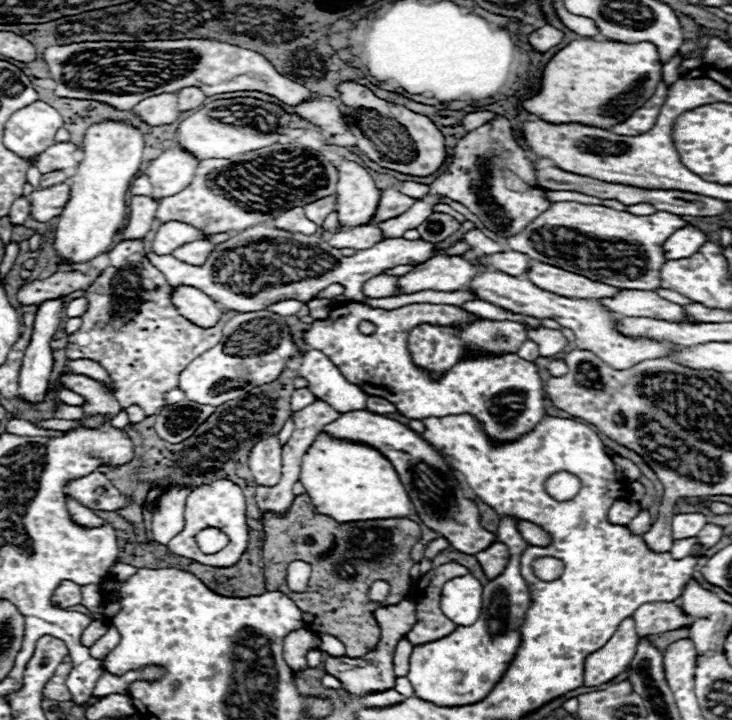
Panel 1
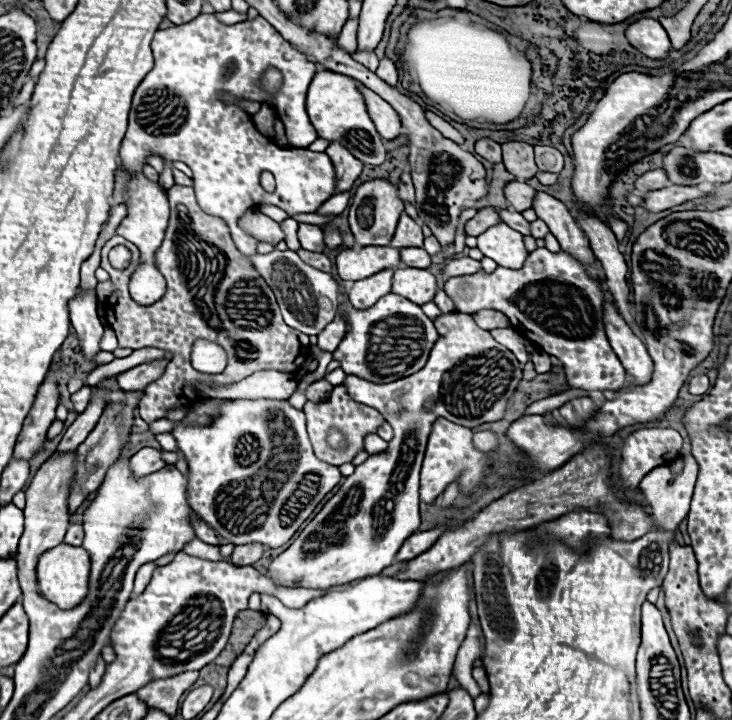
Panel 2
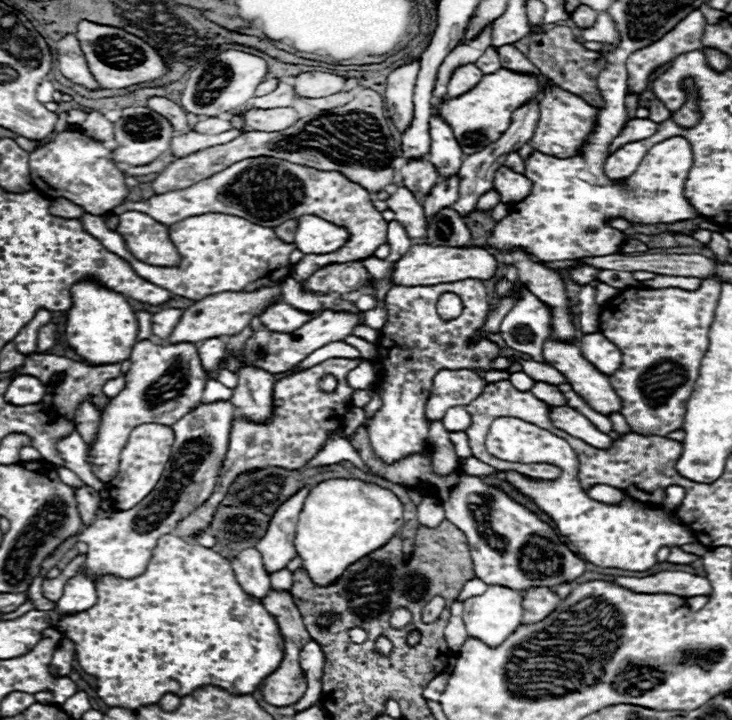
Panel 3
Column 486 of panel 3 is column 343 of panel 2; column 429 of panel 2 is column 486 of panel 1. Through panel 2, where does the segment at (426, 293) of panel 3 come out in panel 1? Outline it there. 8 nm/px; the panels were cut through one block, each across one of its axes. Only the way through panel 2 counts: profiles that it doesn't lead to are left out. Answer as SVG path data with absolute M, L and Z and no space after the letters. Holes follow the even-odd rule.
M476 316L476 322L464 326L462 330L456 326L432 326L420 324L412 328L410 338L410 356L418 368L424 368L434 380L444 376L444 372L466 356L500 356L504 352L518 352L520 346L528 340L526 324L514 320L488 320Z

